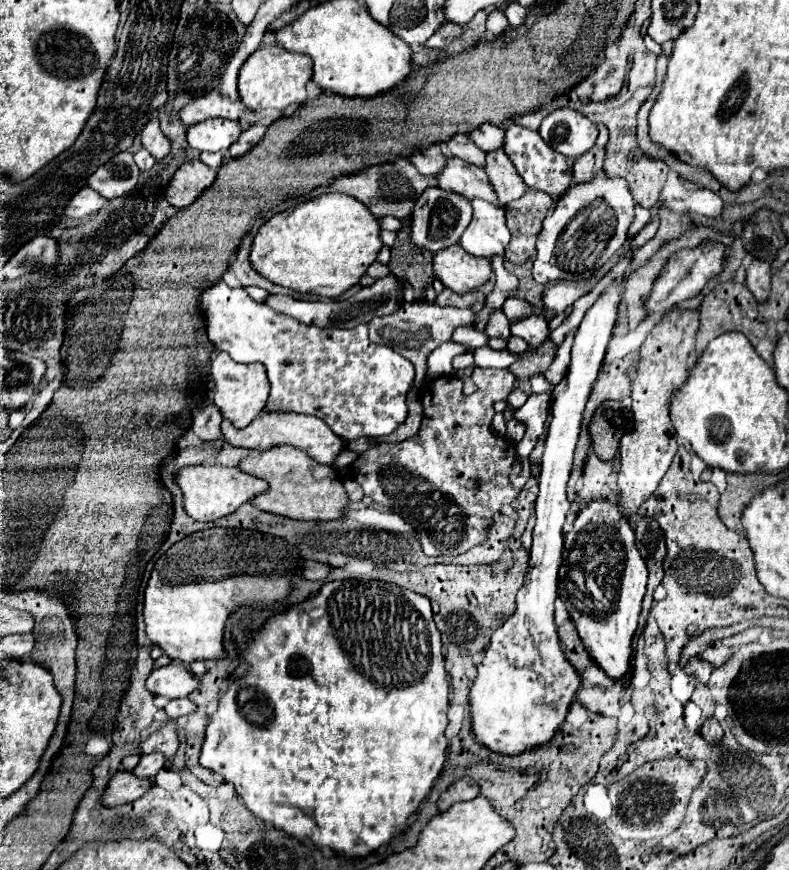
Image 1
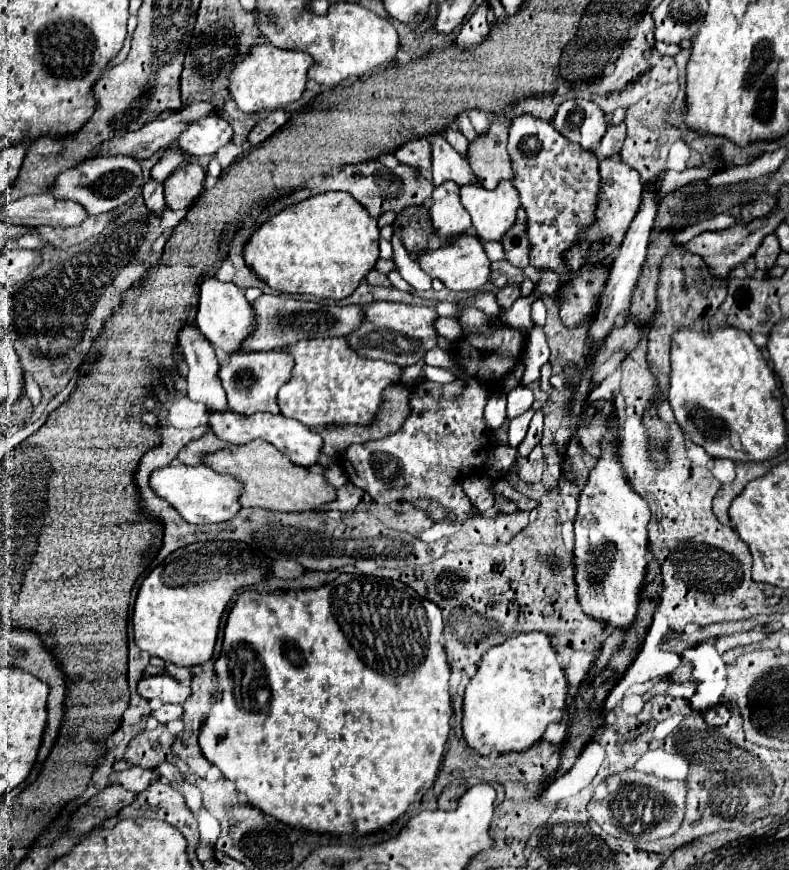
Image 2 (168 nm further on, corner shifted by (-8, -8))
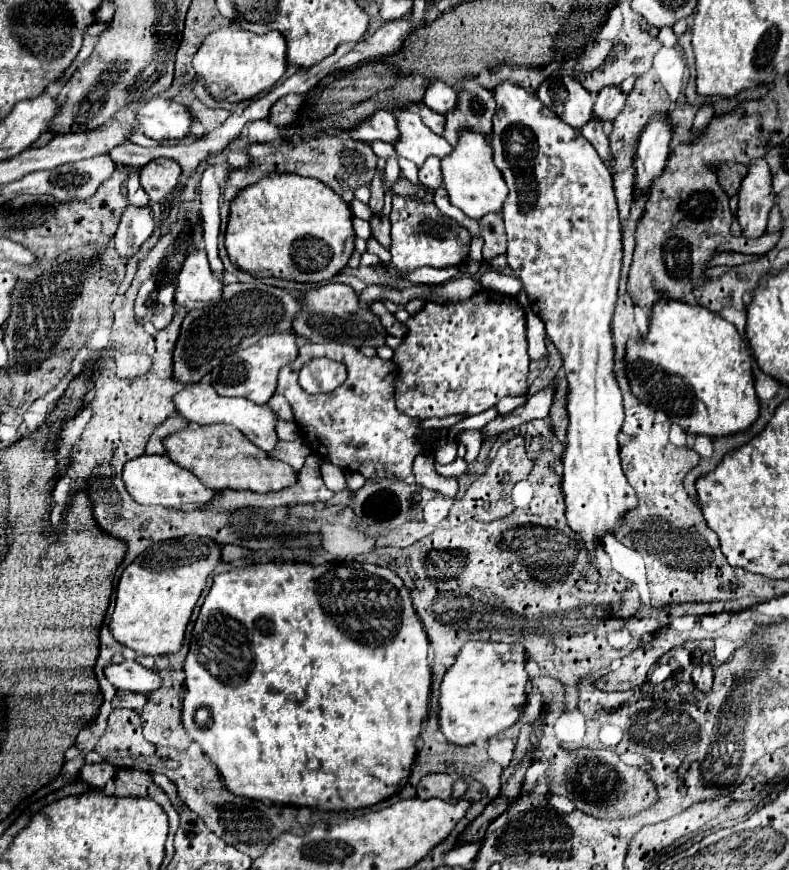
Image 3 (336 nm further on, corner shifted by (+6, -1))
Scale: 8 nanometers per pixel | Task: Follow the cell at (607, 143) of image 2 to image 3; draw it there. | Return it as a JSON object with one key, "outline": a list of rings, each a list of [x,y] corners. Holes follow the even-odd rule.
{"outline":[[[618,86],[604,88],[598,94],[598,100],[594,104],[594,120],[602,120],[602,124],[614,122],[616,116],[620,114],[624,102],[626,102],[626,94],[622,94]]]}

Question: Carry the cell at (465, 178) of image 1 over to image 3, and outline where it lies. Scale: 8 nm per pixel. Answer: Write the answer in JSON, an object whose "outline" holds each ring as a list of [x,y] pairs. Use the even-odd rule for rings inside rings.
{"outline":[[[410,104],[408,108],[400,108],[396,114],[400,142],[396,144],[396,152],[408,160],[412,160],[418,168],[426,162],[426,156],[446,156],[452,152],[450,144],[436,136],[418,116],[418,106]]]}

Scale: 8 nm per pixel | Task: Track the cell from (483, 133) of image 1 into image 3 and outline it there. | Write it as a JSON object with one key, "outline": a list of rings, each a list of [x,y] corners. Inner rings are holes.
{"outline":[[[436,80],[428,86],[426,96],[424,96],[424,104],[430,110],[446,116],[446,112],[452,112],[452,108],[458,106],[458,94],[450,86],[446,86],[444,82]]]}

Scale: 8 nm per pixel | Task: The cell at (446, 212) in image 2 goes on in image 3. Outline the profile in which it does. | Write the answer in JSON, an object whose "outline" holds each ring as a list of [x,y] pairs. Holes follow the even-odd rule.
{"outline":[[[430,156],[418,171],[418,178],[424,186],[436,190],[442,186],[442,174],[440,174],[440,158]]]}

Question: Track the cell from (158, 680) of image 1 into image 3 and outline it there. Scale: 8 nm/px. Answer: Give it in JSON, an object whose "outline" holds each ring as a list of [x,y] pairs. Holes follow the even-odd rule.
{"outline":[[[124,660],[120,664],[110,664],[104,670],[106,678],[118,688],[118,690],[126,690],[126,692],[154,692],[154,688],[162,686],[162,680],[158,676],[158,672],[144,668],[138,662],[130,662]]]}

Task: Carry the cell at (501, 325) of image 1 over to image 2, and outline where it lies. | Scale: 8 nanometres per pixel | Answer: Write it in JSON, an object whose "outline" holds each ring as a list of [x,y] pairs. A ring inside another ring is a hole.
{"outline":[[[508,283],[506,287],[502,287],[496,293],[496,297],[498,297],[498,303],[502,305],[502,309],[510,309],[512,303],[520,297],[520,285],[518,283]]]}

